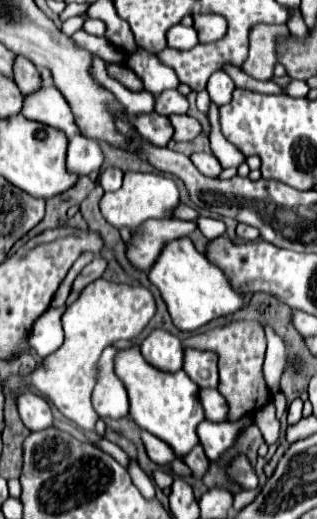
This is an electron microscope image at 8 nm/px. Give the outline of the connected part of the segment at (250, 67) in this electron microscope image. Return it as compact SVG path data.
M259 24L251 28L249 34L249 52L241 70L255 80L271 80L277 64L277 38L284 31L289 32L286 25Z

